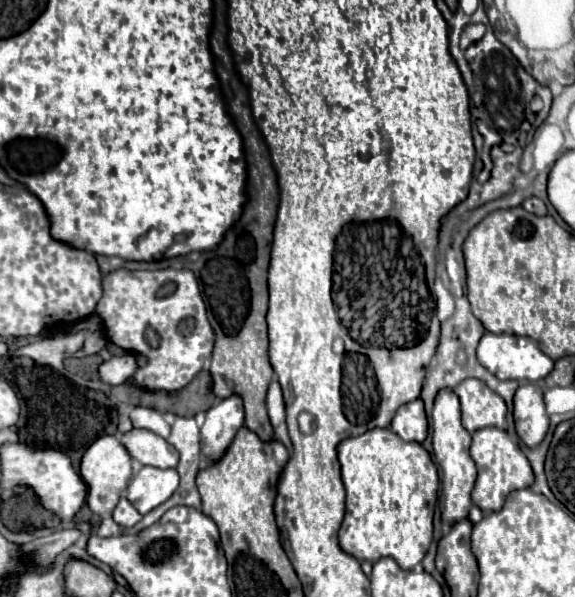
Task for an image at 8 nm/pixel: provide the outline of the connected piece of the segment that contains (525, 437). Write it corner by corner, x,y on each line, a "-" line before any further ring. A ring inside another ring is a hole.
533,383
521,385
515,393
513,403
515,403
513,417
515,417
515,429
519,439
527,447
537,447
549,431
549,417
545,413
543,393
539,385

